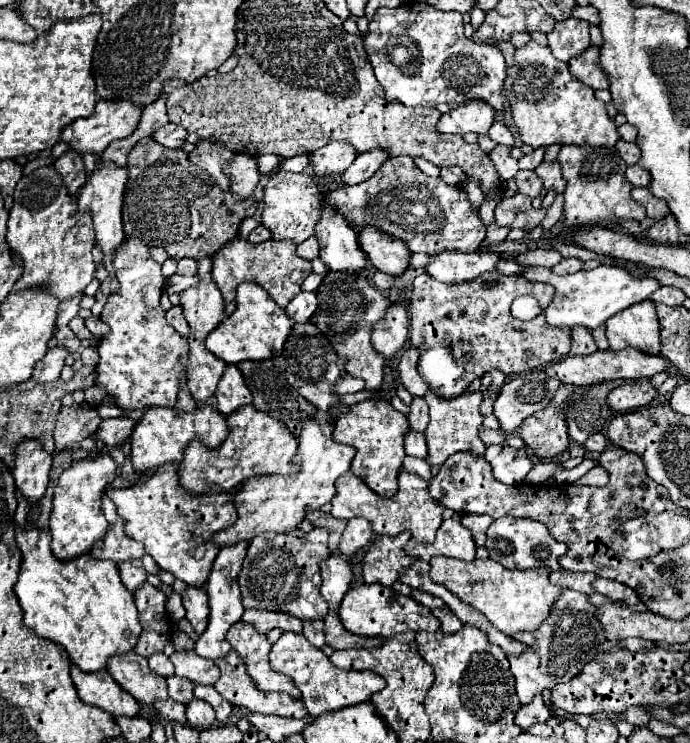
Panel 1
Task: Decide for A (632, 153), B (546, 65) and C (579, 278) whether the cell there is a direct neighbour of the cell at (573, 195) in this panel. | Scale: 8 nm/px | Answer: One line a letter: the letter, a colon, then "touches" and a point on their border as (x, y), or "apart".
A: touches (620, 156)
B: touches (588, 144)
C: apart

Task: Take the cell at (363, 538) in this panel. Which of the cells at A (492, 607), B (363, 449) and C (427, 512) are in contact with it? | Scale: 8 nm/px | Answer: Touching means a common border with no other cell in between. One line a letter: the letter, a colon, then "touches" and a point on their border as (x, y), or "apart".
A: apart
B: apart
C: touches (365, 519)

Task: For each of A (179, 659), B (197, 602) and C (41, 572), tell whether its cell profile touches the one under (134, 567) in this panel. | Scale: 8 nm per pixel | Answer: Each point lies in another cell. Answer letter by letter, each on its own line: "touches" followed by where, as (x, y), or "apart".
A: apart
B: apart
C: touches (121, 580)

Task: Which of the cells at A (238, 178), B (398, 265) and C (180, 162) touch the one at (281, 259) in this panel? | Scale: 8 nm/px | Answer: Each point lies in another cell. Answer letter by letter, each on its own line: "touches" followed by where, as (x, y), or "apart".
A: apart
B: apart
C: touches (222, 246)

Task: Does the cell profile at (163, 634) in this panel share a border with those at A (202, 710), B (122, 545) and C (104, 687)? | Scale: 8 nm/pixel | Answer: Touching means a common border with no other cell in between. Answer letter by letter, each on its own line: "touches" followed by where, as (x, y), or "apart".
A: apart
B: apart
C: apart

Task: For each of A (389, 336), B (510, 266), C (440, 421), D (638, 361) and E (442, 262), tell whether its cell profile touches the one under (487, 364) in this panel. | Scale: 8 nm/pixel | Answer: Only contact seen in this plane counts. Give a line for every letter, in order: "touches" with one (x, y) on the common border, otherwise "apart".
A: touches (409, 325)
B: touches (506, 274)
C: touches (446, 397)
D: touches (554, 362)
E: touches (457, 282)

